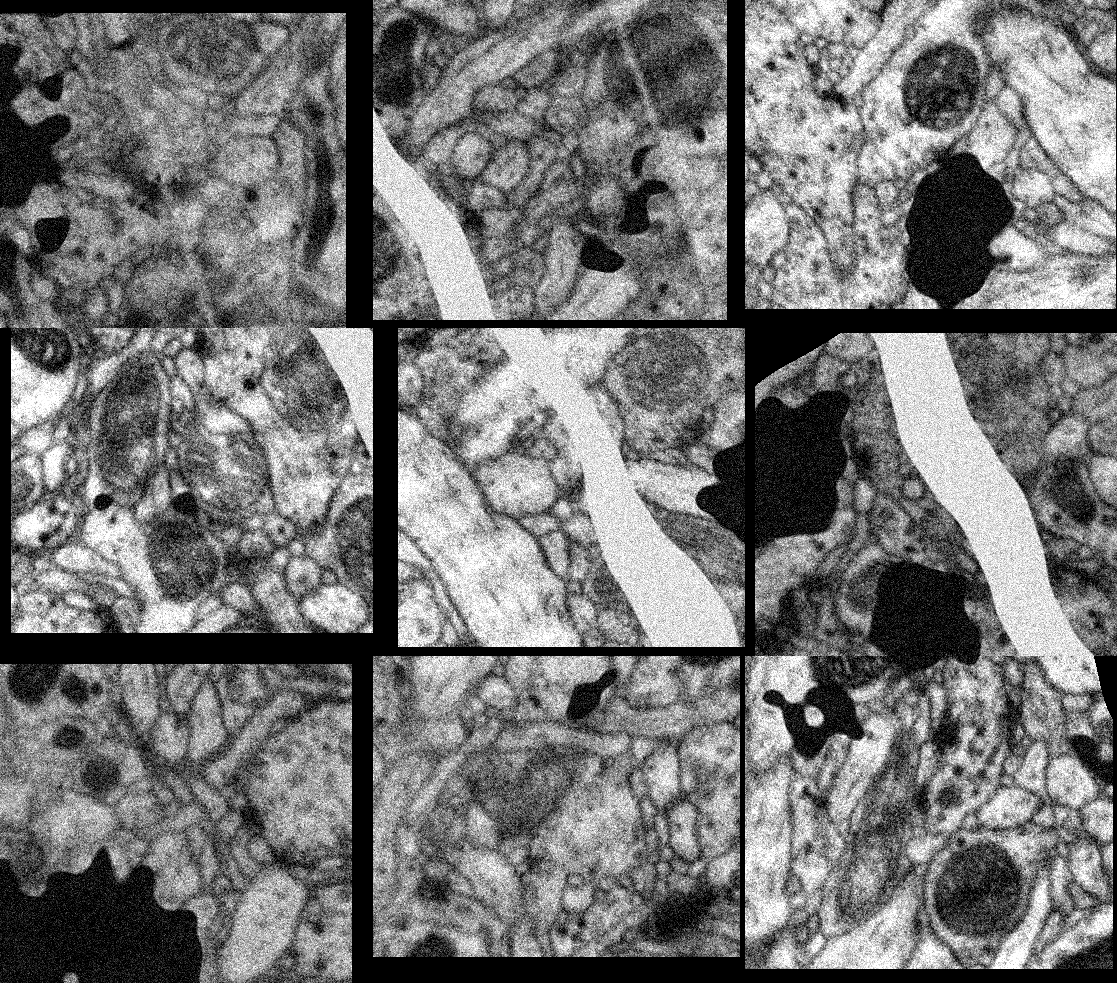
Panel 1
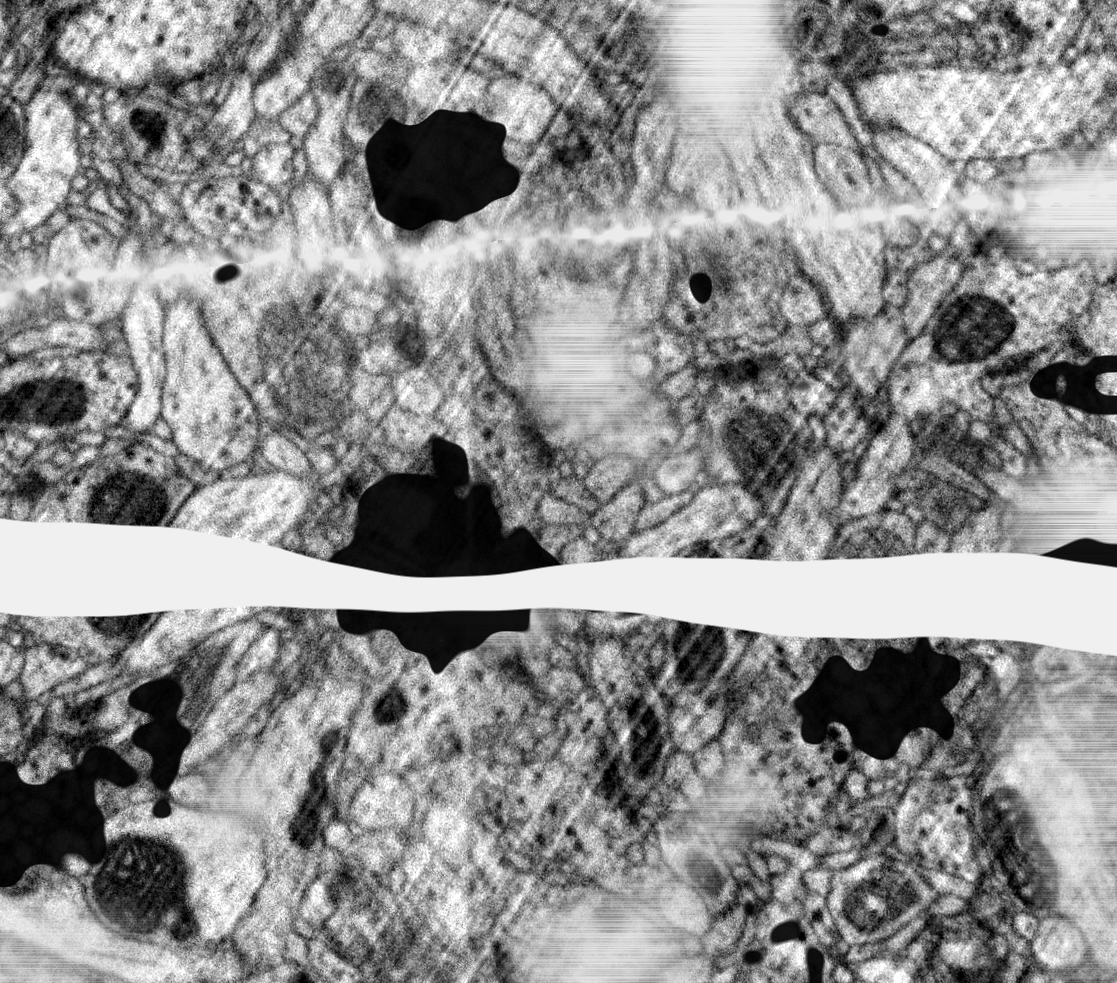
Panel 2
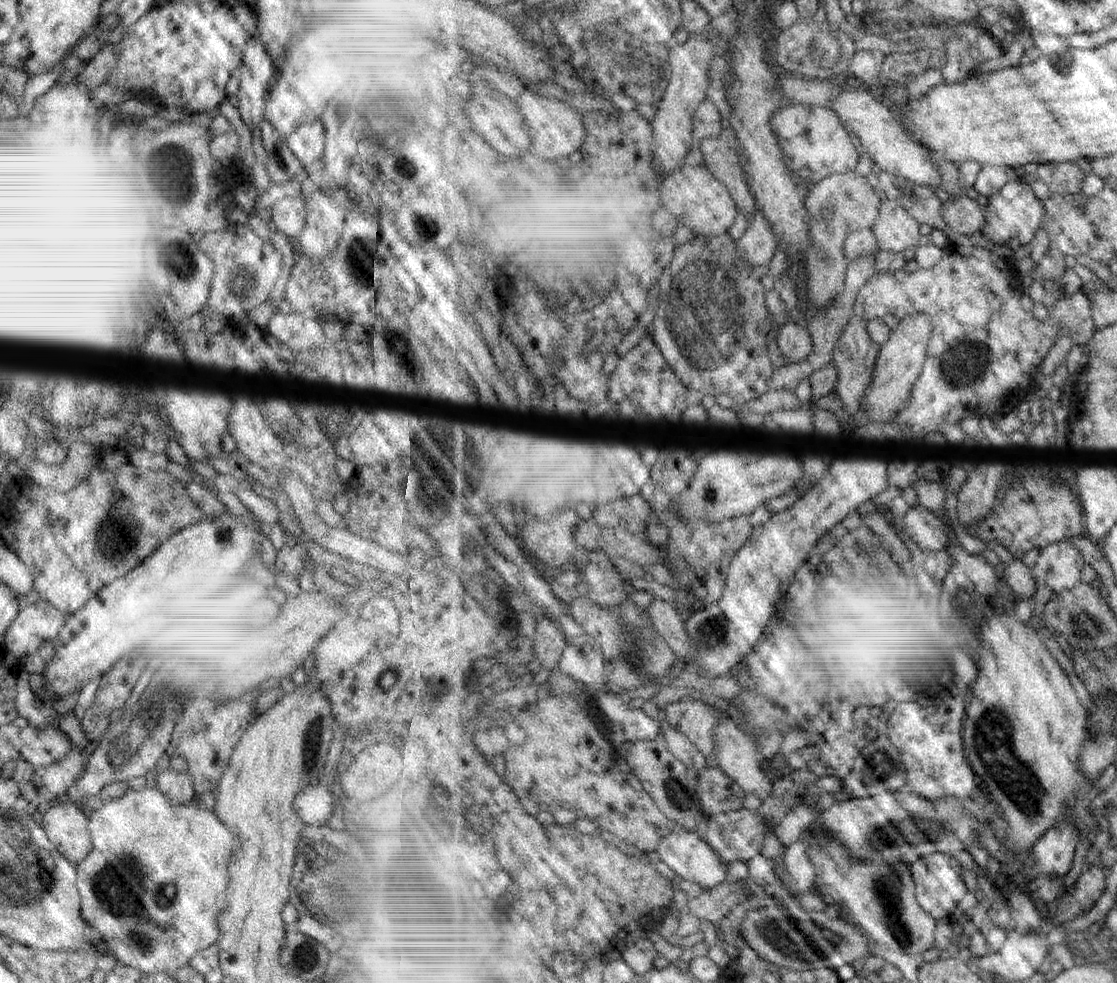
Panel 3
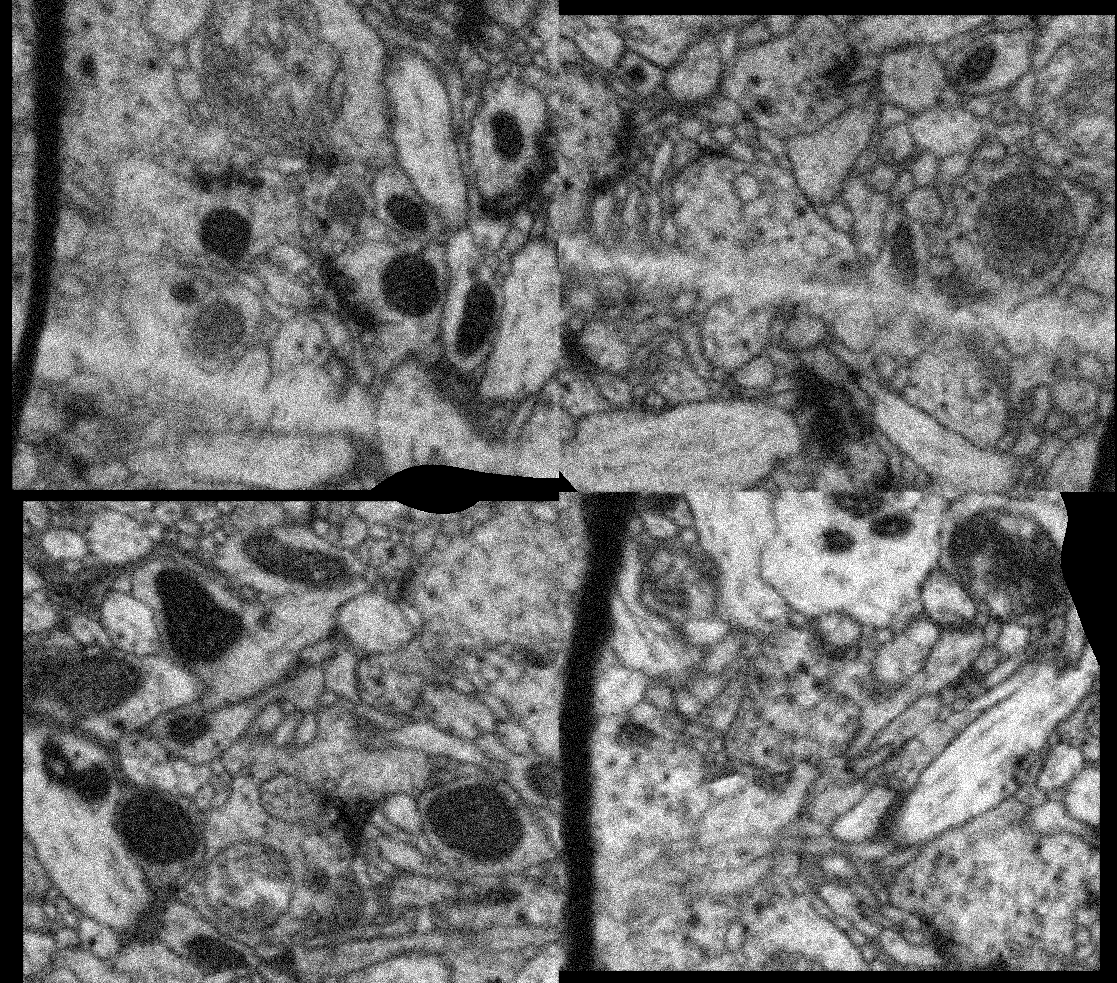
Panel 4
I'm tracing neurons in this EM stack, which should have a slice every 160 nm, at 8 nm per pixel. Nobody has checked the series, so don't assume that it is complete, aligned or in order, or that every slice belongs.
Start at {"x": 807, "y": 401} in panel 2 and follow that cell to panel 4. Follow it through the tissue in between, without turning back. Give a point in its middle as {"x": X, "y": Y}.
{"x": 942, "y": 129}

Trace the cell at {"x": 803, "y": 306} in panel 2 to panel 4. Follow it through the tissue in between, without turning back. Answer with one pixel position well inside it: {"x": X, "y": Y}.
{"x": 919, "y": 204}

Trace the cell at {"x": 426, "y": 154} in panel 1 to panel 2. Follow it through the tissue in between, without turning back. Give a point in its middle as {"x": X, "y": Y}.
{"x": 655, "y": 513}

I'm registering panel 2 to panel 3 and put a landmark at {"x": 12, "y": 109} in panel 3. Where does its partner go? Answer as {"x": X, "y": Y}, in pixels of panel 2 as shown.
{"x": 0, "y": 75}

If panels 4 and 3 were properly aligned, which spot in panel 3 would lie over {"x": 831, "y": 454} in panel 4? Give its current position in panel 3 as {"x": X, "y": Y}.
{"x": 933, "y": 87}

